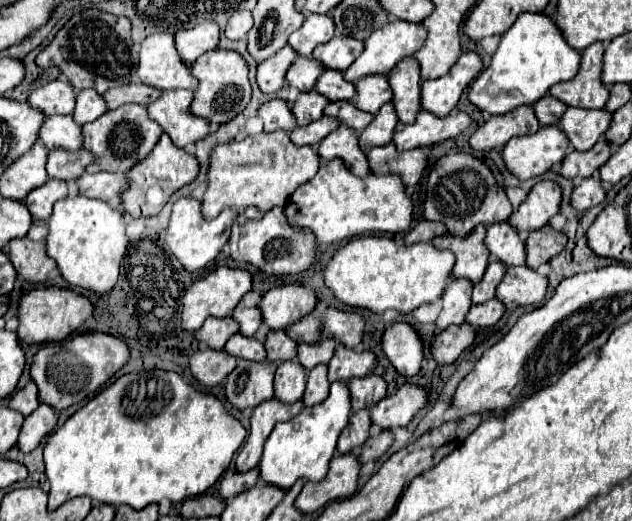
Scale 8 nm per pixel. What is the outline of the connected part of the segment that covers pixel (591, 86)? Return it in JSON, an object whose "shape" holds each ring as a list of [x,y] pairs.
{"shape":[[[590,45],[582,53],[580,71],[574,79],[562,81],[550,89],[550,95],[572,107],[602,109],[610,97],[608,87],[600,81],[600,69],[604,63],[606,45]]]}

